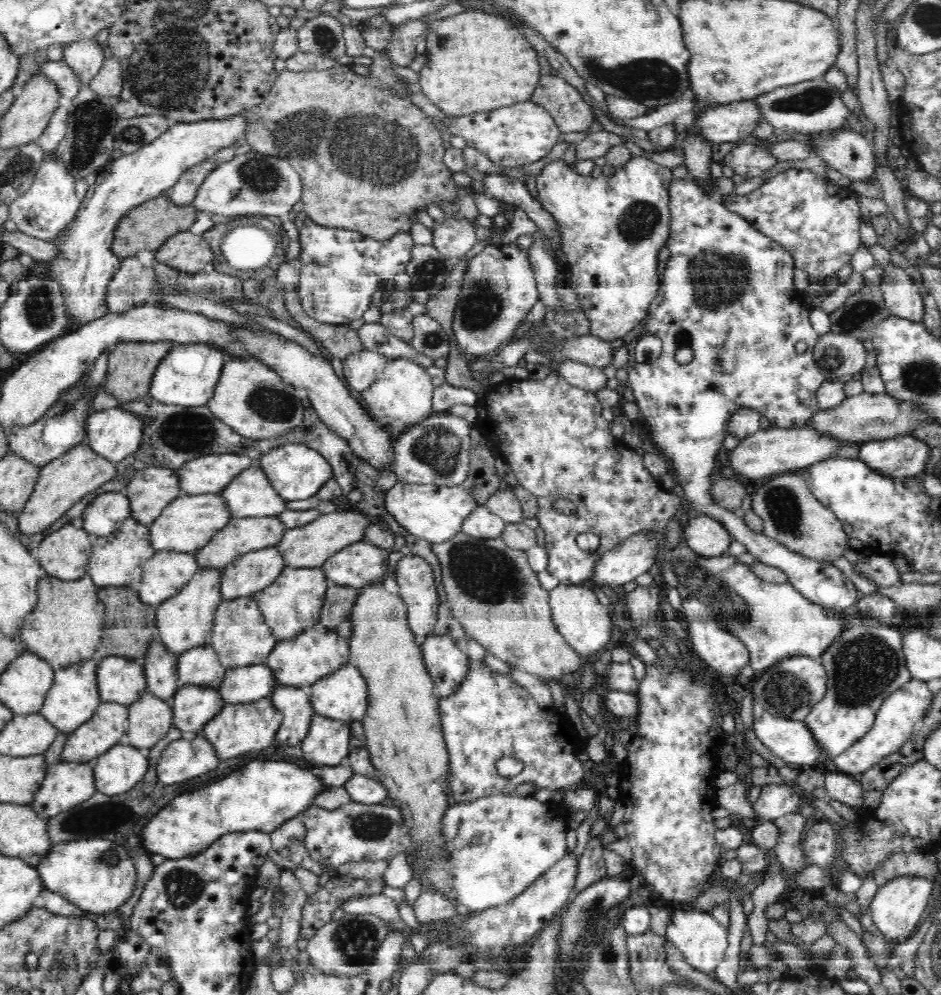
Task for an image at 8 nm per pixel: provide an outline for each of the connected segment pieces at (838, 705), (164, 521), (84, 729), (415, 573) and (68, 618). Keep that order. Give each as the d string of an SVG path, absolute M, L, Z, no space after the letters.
M859 620L850 623L821 654L828 692L820 703L813 706L803 722L818 739L820 747L828 752L828 759L843 754L864 737L872 729L881 705L913 679L906 666L902 639L903 632L892 628L891 624Z
M218 493L181 495L174 499L149 525L151 545L155 552L170 550L194 553L202 549L232 520L230 507Z
M104 702L98 706L96 713L74 732L67 735L66 745L62 748L60 761L90 763L98 759L102 754L124 741L127 733L128 707L116 702Z
M405 556L397 562L395 575L399 586L398 594L402 597L407 608L407 621L411 631L415 636L428 636L428 632L435 626L439 617L439 597L441 593L439 579L433 573L431 564L420 556Z
M87 574L76 580L64 581L47 576L37 586L36 608L22 620L18 636L27 644L30 653L38 655L53 666L54 670L97 658L105 606L98 598L98 588Z

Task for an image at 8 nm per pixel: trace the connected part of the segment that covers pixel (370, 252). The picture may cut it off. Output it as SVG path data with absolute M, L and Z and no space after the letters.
M318 224L298 230L300 238L300 282L296 292L303 311L328 325L346 325L362 317L370 308L372 294L382 284L405 271L415 243L410 234L400 233L380 241L356 231L324 227Z

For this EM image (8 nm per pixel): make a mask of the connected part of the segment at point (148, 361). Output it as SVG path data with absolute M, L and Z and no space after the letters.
M170 341L157 342L122 342L114 345L108 355L108 368L106 370L106 380L100 385L100 390L104 390L114 396L120 405L126 405L134 400L144 398L149 394L149 386L155 375L156 367L167 357L168 352L175 347Z

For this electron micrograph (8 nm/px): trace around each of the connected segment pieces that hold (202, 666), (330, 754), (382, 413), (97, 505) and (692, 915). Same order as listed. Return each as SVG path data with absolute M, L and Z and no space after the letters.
M208 643L190 648L179 655L178 687L197 685L218 689L224 681L226 670L216 651Z
M314 715L308 735L301 742L304 758L323 766L338 766L352 752L351 736L348 723Z
M396 359L386 364L380 378L377 378L376 382L373 382L366 390L360 391L360 396L380 425L398 426L401 430L409 425L418 424L434 413L431 409L434 389L435 386L432 385L426 367L408 359Z
M124 492L102 494L85 508L79 524L94 538L115 533L131 516L131 506Z
M698 910L675 911L667 924L667 940L683 954L683 959L697 971L712 976L726 956L728 948L727 930L709 912Z

